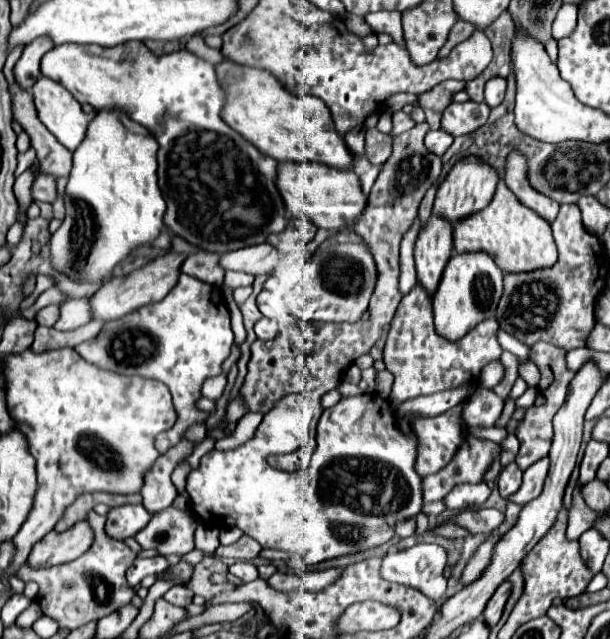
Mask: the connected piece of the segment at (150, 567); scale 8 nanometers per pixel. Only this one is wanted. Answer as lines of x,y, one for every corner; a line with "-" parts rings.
155,556
155,558
137,558
133,562
133,566
127,570
127,582
129,586
137,586
145,576
149,574
161,574
167,570
167,560
163,556

